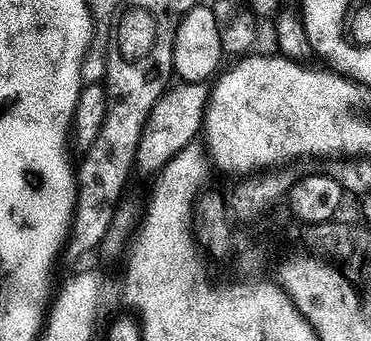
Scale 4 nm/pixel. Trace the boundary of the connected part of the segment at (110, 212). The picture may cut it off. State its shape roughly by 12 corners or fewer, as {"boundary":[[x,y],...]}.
{"boundary":[[111,52],[64,257],[101,250],[172,66]]}

